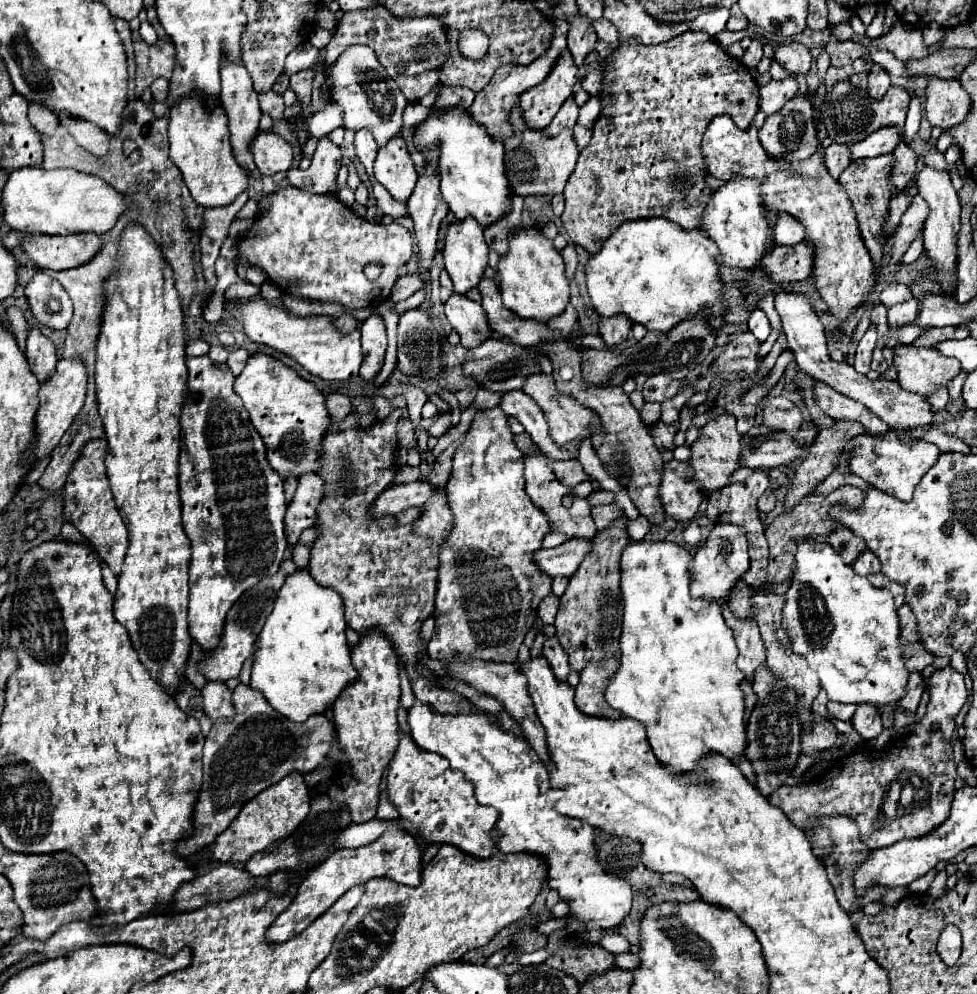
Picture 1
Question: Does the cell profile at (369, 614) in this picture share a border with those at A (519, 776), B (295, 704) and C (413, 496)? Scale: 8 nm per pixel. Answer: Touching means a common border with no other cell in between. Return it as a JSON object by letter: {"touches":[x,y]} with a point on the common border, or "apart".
{"A":{"touches":[442,712]},"B":{"touches":[333,590]},"C":{"touches":[376,500]}}

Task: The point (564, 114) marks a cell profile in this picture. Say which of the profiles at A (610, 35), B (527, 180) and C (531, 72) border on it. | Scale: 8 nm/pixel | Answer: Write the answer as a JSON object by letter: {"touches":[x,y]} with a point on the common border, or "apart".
{"A":"apart","B":{"touches":[559,133]},"C":"apart"}

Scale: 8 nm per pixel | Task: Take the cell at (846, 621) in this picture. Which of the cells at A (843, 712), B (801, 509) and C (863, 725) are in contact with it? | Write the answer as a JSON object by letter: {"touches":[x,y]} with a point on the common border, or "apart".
{"A":{"touches":[843,702]},"B":{"touches":[793,559]},"C":{"touches":[868,702]}}

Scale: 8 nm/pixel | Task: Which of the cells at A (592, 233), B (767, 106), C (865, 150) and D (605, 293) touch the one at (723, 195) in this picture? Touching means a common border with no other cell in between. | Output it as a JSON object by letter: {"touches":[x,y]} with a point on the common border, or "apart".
{"A":{"touches":[699,212]},"B":"apart","C":"apart","D":{"touches":[714,244]}}

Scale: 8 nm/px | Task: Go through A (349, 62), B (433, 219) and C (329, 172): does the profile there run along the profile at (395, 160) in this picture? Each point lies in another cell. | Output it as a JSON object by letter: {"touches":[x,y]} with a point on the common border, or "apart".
{"A":{"touches":[389,139]},"B":{"touches":[413,189]},"C":"apart"}

